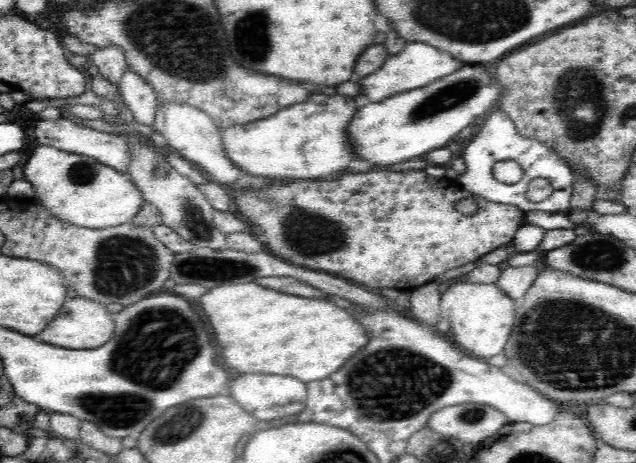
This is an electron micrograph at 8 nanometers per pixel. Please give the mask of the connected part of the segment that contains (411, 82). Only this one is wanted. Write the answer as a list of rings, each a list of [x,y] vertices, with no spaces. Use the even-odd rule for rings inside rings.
[[[413,42],[407,44],[405,49],[397,55],[389,55],[379,71],[371,73],[369,77],[359,81],[360,101],[380,102],[388,97],[411,91],[412,89],[424,88],[432,81],[444,79],[452,73],[459,71],[465,63],[454,58],[452,54],[439,50],[436,46],[426,43]]]

